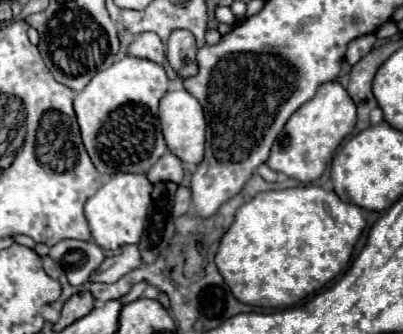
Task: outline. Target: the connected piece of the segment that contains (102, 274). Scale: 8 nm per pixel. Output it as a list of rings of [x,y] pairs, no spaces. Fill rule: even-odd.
[[[125,245],[123,253],[119,255],[109,255],[99,269],[93,271],[93,277],[89,277],[91,283],[115,283],[119,281],[123,275],[127,275],[129,271],[141,267],[141,255],[139,255],[139,247],[137,245]]]

